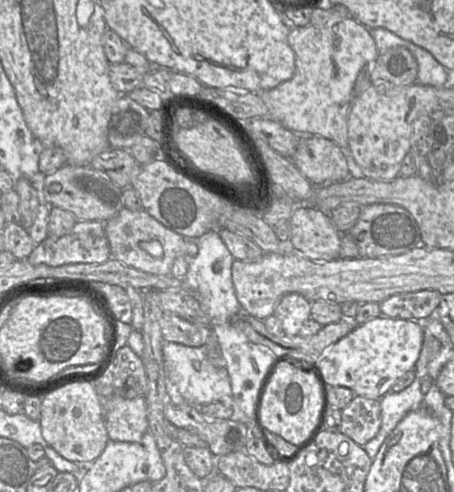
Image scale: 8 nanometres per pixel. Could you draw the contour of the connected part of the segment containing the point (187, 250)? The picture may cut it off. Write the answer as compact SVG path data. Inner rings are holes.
M123 207L115 216L104 222L104 230L112 258L150 274L169 275L173 261L177 257L194 257L198 253L196 239L177 234L143 209L131 211Z

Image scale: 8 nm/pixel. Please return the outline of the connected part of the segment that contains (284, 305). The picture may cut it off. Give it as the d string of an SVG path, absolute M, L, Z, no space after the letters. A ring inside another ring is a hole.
M297 293L284 295L276 304L273 315L282 324L284 334L299 335L305 321L311 315L311 302Z

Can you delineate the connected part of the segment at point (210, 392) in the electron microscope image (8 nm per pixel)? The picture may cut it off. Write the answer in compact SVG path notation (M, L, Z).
M163 342L162 346L164 372L167 380L167 393L169 401L169 390L172 393L179 393L187 403L195 406L203 406L205 404L219 402L227 407L234 407L234 398L231 389L231 383L226 368L215 367L206 355L205 346L189 347L173 342Z

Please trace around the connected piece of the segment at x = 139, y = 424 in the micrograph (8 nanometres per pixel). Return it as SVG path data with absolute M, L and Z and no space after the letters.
M112 397L103 402L108 437L118 442L139 442L149 431L145 397Z

